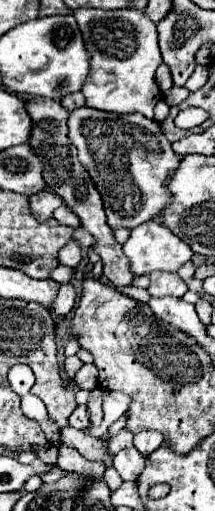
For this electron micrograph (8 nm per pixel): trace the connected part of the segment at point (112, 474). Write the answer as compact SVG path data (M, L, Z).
M113 466L106 468L103 480L106 482L107 486L109 486L109 490L111 490L111 492L115 492L115 490L121 486L121 482L123 482L119 473Z

